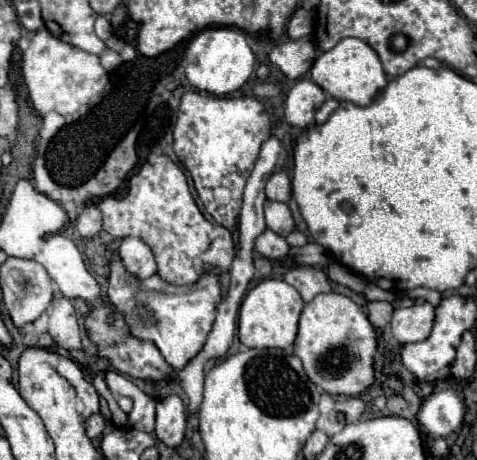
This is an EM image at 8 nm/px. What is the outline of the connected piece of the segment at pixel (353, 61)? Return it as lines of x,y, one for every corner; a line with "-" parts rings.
343,38
335,48
319,54
311,68
311,78
329,96
337,100
349,100
357,106
367,106
387,86
389,80
377,52
359,38

